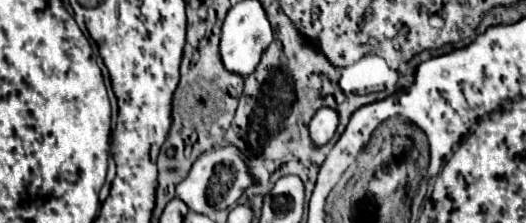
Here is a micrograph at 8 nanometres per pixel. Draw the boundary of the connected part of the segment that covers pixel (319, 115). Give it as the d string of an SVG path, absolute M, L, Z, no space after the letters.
M321 107L321 109L315 113L315 117L311 119L311 123L309 123L309 131L311 131L313 143L325 145L325 143L335 135L337 123L339 123L337 111L331 109L331 107Z

